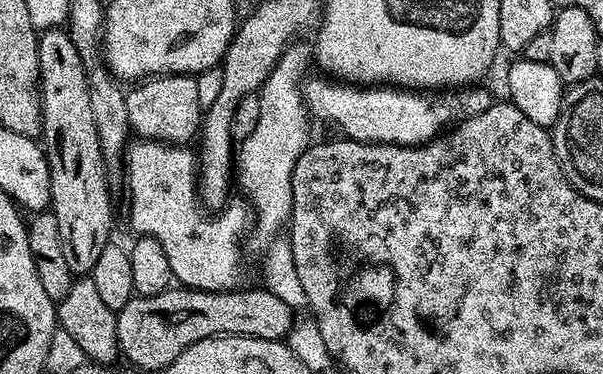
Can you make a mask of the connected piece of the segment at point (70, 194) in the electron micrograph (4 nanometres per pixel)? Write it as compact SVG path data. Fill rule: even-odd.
M64 28L45 29L38 38L38 53L40 55L40 129L42 131L42 145L44 154L48 157L48 167L50 168L50 192L52 193L51 213L55 214L58 220L58 228L62 232L62 249L66 255L66 265L74 276L91 275L98 255L102 253L102 248L106 248L108 242L113 241L112 234L112 194L108 191L108 170L109 167L102 156L102 148L98 144L98 128L94 124L94 112L90 109L90 92L88 91L88 72L78 48L72 43L72 35Z

